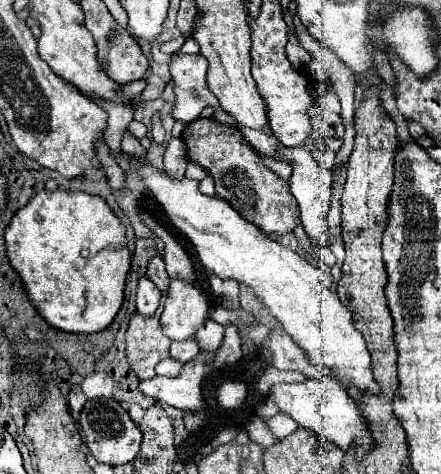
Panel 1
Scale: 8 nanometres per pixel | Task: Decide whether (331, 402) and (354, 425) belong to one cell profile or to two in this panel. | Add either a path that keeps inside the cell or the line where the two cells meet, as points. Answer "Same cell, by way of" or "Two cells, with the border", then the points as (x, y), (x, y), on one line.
Same cell, by way of (345, 411)

